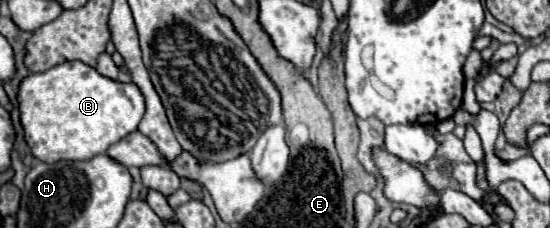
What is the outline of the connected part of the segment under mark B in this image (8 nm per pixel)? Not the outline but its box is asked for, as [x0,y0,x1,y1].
[17,61,145,163]

